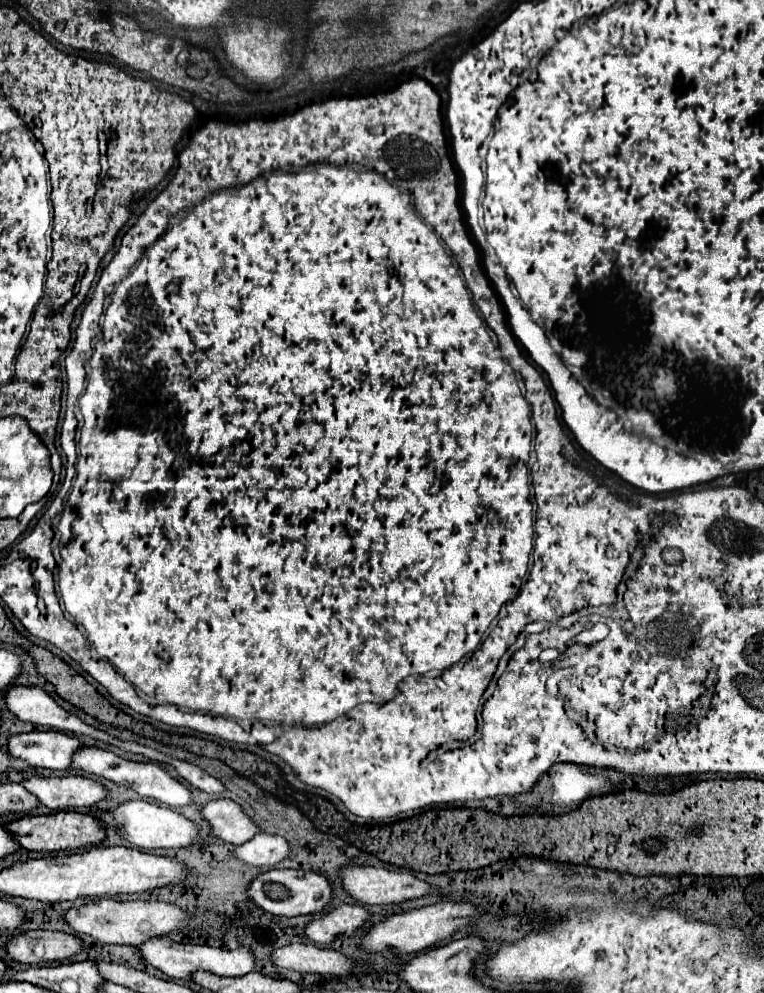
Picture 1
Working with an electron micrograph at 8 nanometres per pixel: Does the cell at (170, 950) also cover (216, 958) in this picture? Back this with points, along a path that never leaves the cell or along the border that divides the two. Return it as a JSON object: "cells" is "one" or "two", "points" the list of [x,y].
{"cells":"one","points":[[193,957]]}

